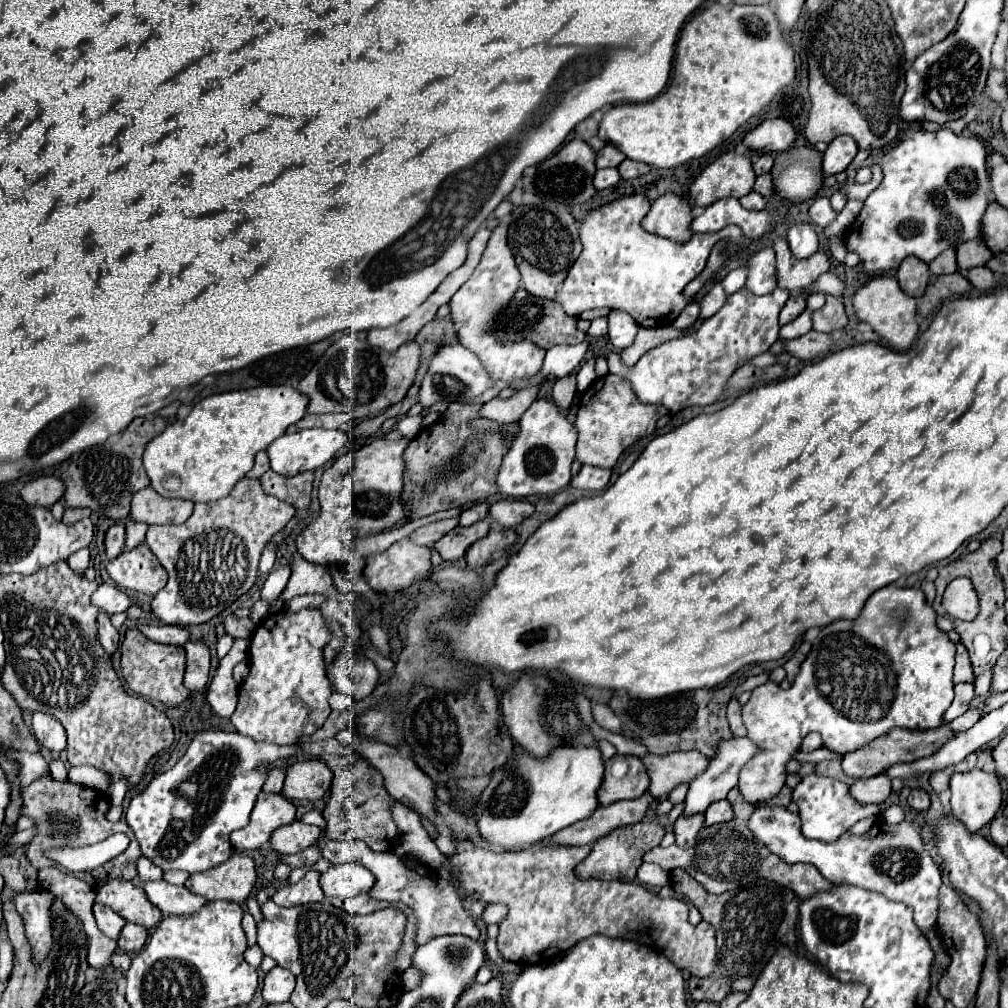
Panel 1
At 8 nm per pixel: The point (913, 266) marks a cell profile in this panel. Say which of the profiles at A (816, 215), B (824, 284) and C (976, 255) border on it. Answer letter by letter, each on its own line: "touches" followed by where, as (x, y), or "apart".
A: apart
B: apart
C: apart

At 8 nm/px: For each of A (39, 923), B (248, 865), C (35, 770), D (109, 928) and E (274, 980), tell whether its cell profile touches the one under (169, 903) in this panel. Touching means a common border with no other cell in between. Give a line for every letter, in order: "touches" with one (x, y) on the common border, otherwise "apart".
A: apart
B: touches (195, 893)
C: apart
D: apart
E: apart

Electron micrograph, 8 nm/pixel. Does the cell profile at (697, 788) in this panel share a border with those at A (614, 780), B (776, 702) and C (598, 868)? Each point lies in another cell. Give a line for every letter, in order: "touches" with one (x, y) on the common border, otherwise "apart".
A: apart
B: touches (749, 759)
C: apart

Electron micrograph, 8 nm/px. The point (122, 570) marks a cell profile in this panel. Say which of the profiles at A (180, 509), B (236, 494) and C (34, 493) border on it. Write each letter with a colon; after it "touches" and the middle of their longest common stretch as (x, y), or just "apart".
A: apart
B: touches (160, 565)
C: apart

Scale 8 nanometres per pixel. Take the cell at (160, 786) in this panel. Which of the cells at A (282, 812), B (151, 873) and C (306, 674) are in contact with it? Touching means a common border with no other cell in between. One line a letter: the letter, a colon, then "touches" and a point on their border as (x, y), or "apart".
A: touches (244, 826)
B: touches (153, 862)
C: touches (264, 742)

